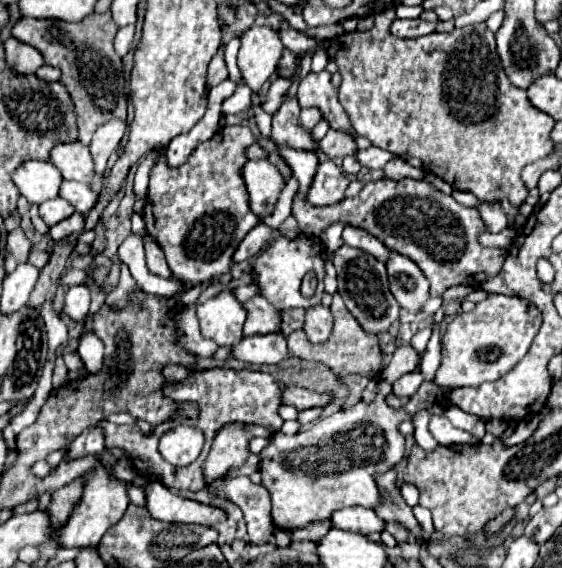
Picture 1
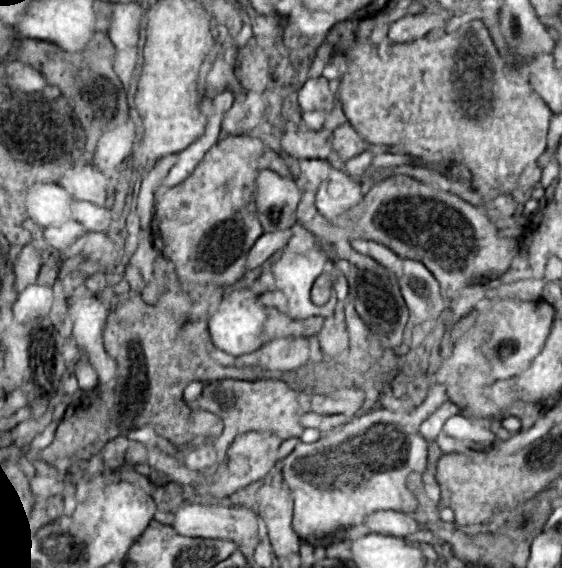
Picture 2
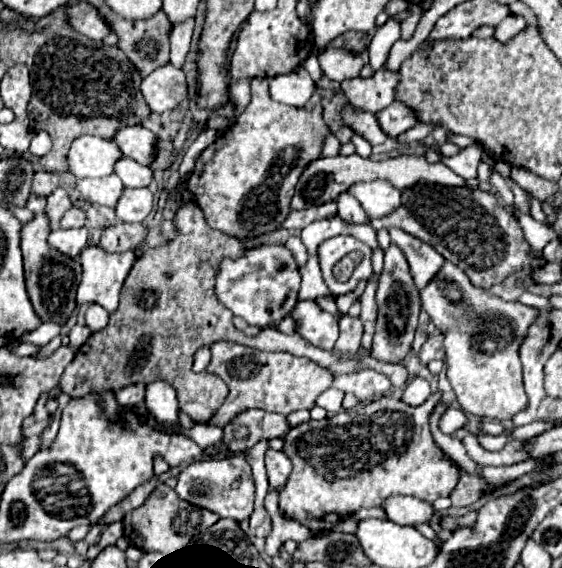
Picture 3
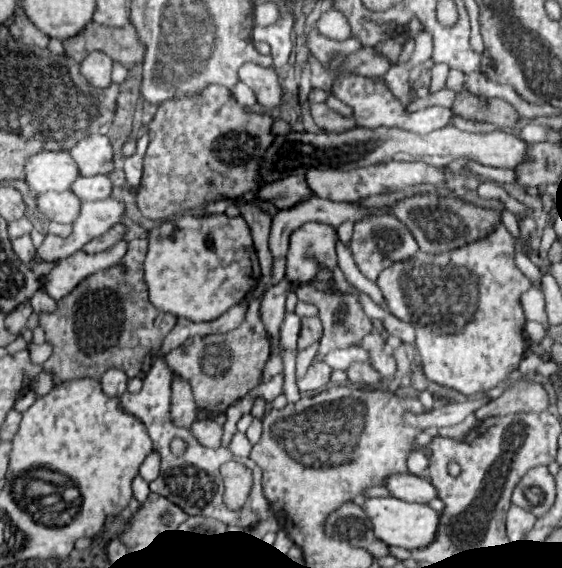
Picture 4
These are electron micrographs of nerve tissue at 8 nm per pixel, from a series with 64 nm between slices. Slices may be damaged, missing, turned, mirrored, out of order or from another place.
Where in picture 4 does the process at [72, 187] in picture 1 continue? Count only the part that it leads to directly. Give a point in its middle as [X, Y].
[87, 188]

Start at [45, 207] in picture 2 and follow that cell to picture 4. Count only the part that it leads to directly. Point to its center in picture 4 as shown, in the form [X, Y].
[46, 173]

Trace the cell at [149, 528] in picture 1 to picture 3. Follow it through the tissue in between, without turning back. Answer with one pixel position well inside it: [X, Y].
[165, 523]

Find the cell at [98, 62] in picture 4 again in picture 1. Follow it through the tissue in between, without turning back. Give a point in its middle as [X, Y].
[107, 139]

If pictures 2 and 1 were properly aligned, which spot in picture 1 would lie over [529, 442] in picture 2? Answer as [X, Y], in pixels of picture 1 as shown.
[511, 447]

